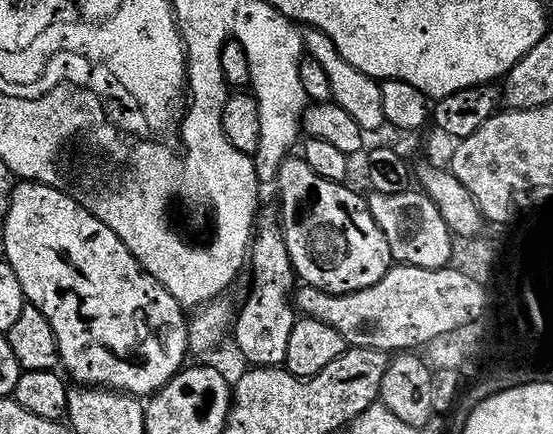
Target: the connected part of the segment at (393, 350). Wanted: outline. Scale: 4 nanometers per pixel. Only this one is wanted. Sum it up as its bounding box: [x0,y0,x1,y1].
[295,266,445,354]

